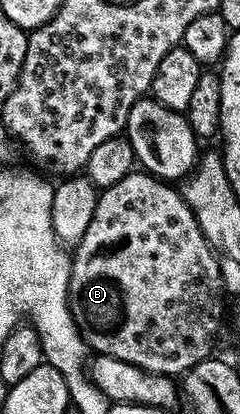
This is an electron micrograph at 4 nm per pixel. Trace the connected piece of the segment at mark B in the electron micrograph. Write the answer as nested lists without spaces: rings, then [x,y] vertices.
[[[132,172],[124,176],[124,180],[119,180],[117,184],[112,184],[98,195],[96,212],[92,216],[92,224],[88,224],[88,232],[84,232],[84,240],[73,247],[72,261],[70,263],[70,311],[74,317],[74,323],[82,332],[82,339],[87,347],[95,355],[107,354],[116,360],[124,360],[128,364],[136,364],[148,372],[157,374],[169,374],[171,376],[185,375],[187,370],[193,368],[197,362],[211,357],[214,346],[214,337],[218,334],[218,329],[222,326],[222,294],[224,287],[222,284],[222,273],[218,256],[210,246],[210,242],[204,236],[192,208],[182,199],[181,193],[174,190],[169,181],[155,178],[153,174],[145,172]]]

